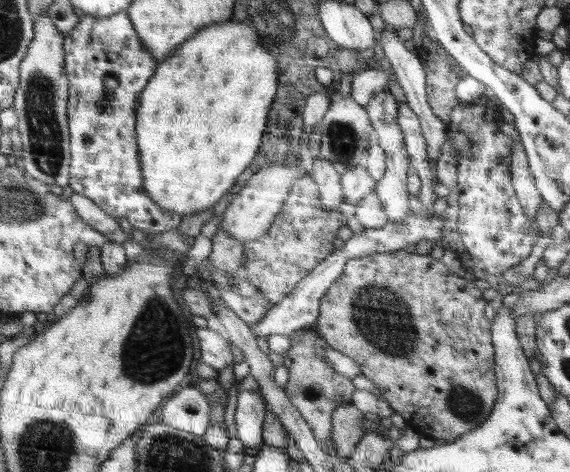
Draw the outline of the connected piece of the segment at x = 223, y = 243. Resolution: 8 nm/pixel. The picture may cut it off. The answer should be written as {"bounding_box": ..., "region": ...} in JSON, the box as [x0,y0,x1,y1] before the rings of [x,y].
{"bounding_box":[209,230,245,277],"region":[[[218,230],[212,237],[212,249],[209,259],[212,264],[225,272],[227,276],[234,277],[239,268],[245,263],[243,254],[243,245],[236,242],[234,238],[230,238],[228,234],[224,234],[222,230]]]}

